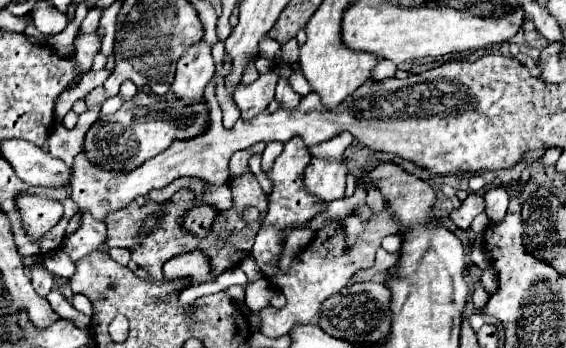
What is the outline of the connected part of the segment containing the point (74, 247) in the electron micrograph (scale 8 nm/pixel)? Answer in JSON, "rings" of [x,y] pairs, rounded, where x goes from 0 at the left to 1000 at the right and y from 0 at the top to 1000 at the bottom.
{"rings":[[[152,612],[148,629],[145,629],[141,658],[113,687],[113,710],[110,710],[110,716],[120,727],[120,739],[124,739],[127,750],[138,750],[138,744],[159,733],[163,721],[177,716],[177,710],[184,704],[187,675],[191,675],[187,641],[170,635],[170,629],[163,629],[163,624]]]}

